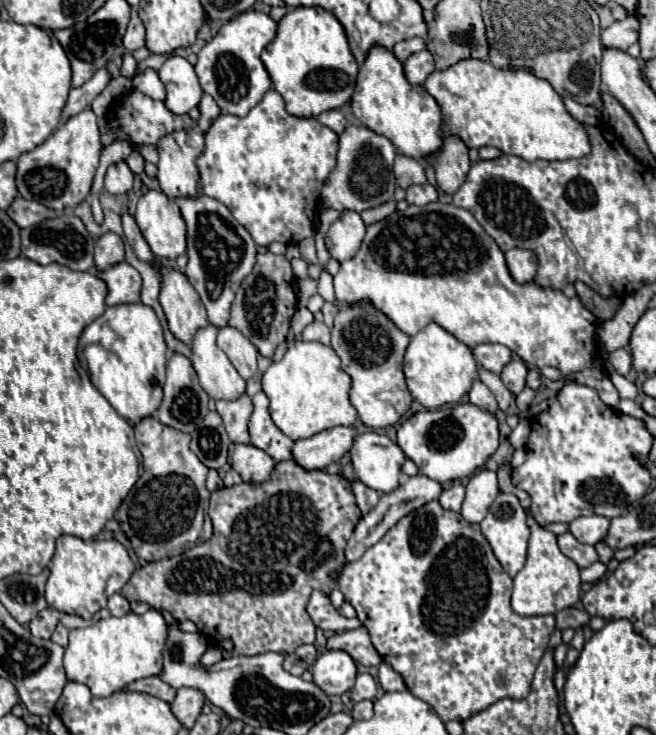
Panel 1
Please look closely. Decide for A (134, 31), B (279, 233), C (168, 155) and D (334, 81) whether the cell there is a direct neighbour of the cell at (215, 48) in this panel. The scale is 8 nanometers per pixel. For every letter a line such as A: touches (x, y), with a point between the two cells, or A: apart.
A: apart
B: touches (250, 109)
C: apart
D: touches (262, 60)

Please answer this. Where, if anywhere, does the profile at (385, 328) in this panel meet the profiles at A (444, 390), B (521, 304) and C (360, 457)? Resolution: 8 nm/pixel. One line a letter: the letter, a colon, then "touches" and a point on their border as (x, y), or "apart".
A: touches (403, 372)
B: touches (381, 313)
C: touches (373, 429)

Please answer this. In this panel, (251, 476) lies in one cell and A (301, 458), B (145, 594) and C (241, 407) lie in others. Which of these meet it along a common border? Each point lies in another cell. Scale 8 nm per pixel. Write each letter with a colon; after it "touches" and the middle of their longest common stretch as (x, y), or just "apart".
A: apart
B: touches (261, 483)
C: touches (239, 444)

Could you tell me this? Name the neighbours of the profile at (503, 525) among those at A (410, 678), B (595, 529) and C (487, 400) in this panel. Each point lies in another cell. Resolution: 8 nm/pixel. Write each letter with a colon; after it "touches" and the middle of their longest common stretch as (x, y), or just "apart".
A: touches (493, 552)
B: apart
C: apart

